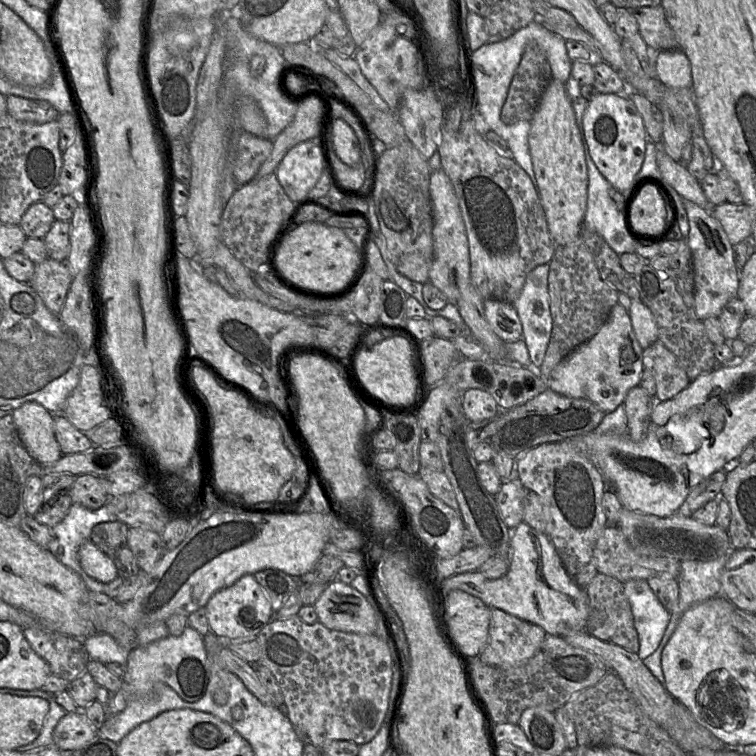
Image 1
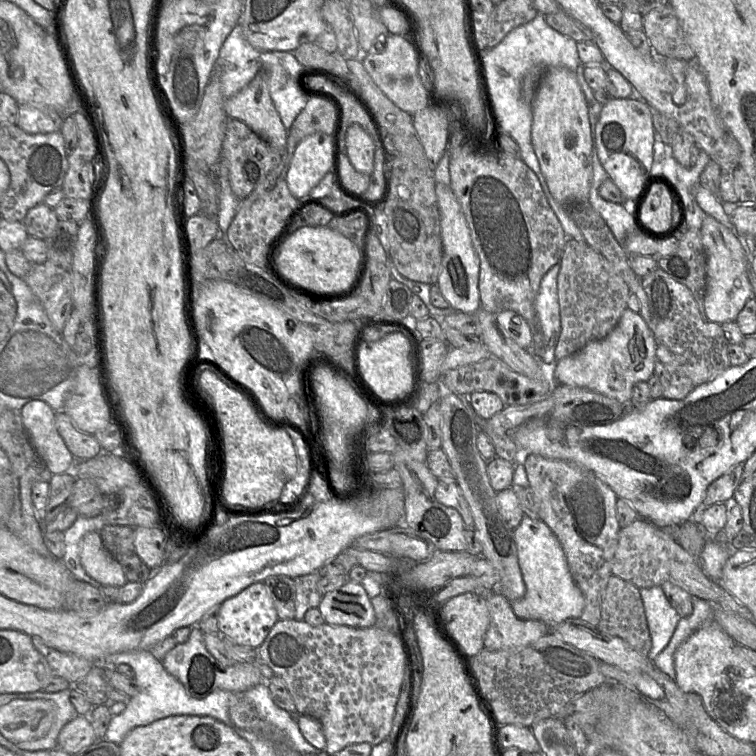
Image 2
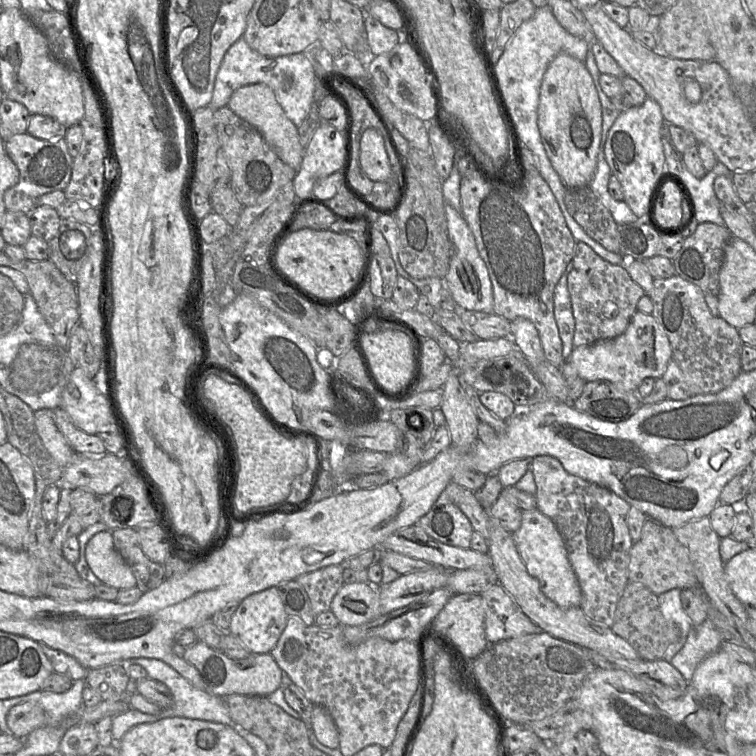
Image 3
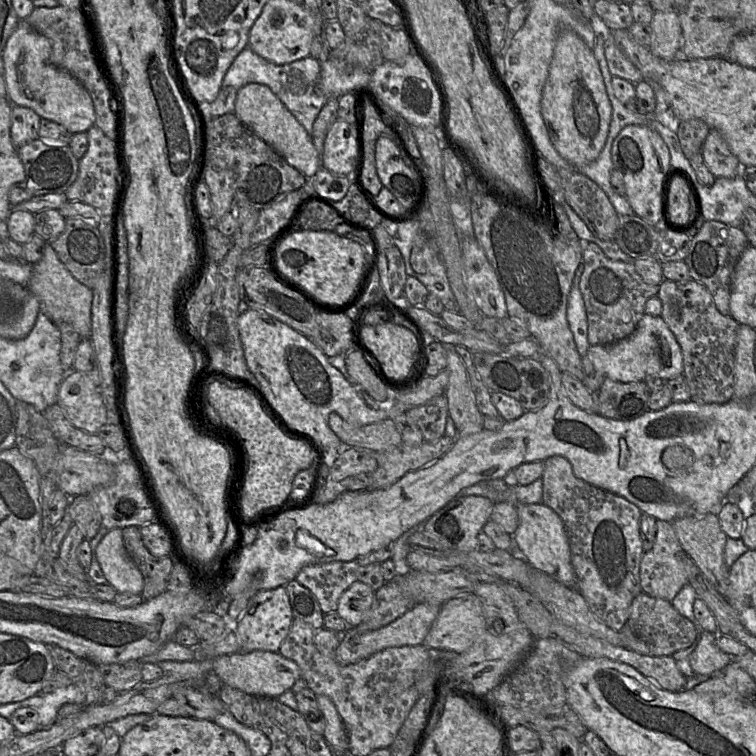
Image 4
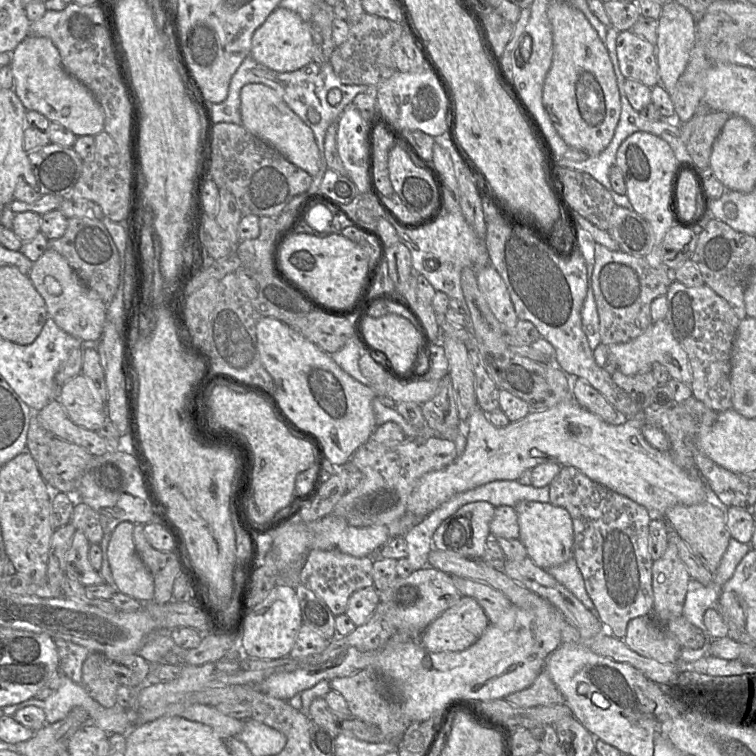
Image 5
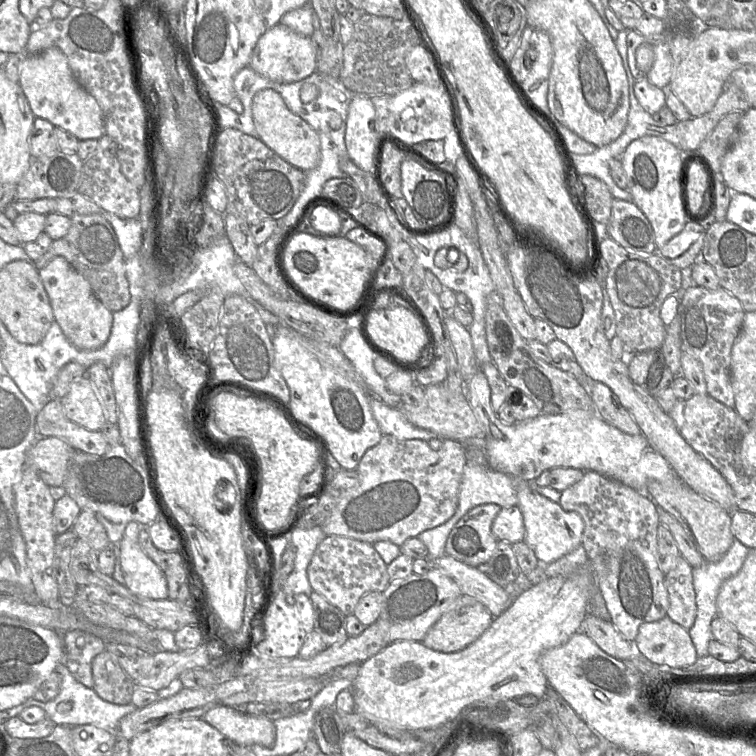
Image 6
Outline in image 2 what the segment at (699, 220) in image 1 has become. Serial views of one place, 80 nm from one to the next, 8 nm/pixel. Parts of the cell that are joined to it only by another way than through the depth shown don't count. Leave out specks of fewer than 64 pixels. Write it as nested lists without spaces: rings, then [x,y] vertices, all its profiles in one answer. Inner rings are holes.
[[[706,215],[700,227],[701,240],[706,253],[706,290],[704,296],[705,317],[715,323],[735,322],[746,302],[753,297],[750,257],[741,238],[710,215]]]

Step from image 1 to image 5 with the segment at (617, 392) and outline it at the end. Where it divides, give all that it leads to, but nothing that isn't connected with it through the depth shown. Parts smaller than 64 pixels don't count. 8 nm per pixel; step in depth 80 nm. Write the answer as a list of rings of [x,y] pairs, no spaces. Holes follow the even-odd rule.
[[[665,320],[653,322],[643,334],[629,342],[608,345],[608,362],[605,368],[611,374],[616,370],[625,375],[636,374],[650,368],[654,363],[663,365],[672,379],[691,385],[692,371],[687,353]]]

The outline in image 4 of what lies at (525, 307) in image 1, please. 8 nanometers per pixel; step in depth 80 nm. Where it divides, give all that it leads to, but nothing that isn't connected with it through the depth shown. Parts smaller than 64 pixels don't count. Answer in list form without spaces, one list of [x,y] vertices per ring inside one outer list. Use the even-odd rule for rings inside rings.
[[[582,257],[582,262],[577,269],[573,284],[572,284],[572,289],[570,291],[569,297],[568,297],[568,310],[567,310],[567,320],[569,323],[569,327],[571,331],[573,332],[574,335],[574,340],[577,346],[578,351],[582,356],[584,356],[591,346],[590,343],[588,342],[588,319],[587,319],[587,313],[583,301],[582,294],[579,289],[579,279],[583,271],[583,257]]]

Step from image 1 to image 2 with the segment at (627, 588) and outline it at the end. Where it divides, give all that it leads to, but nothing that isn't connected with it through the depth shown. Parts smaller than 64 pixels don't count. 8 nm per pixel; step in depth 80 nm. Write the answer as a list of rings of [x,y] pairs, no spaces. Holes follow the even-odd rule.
[[[661,587],[641,588],[640,595],[652,642],[647,657],[652,660],[669,643],[681,616]]]

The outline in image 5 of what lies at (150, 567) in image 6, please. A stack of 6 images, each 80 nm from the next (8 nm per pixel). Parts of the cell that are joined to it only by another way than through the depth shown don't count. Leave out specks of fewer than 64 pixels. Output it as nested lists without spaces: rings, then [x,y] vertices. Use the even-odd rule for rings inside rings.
[[[124,521],[113,531],[106,557],[116,591],[141,603],[154,599],[154,579],[138,555],[134,541],[134,523]]]

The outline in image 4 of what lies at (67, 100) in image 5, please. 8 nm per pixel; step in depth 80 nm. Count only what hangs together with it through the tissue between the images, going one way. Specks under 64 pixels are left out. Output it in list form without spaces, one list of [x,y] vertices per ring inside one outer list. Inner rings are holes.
[[[21,20],[1,54],[6,97],[13,105],[32,109],[41,118],[62,125],[71,134],[87,132],[95,125],[92,98],[77,78],[51,63],[51,54],[49,39],[31,28],[25,20]]]

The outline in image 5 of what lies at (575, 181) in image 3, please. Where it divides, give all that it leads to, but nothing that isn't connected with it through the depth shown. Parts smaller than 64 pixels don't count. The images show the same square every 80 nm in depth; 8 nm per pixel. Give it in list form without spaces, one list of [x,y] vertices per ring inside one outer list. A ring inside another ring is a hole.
[[[565,1],[552,2],[547,10],[553,31],[553,59],[543,88],[543,105],[566,144],[596,156],[610,144],[621,115],[621,96],[608,49],[585,14]]]

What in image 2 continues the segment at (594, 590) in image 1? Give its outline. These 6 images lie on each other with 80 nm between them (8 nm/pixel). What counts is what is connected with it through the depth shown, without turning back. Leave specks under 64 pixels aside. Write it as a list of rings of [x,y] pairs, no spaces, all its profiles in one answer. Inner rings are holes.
[[[610,576],[602,593],[601,620],[593,624],[599,632],[619,637],[626,641],[632,648],[644,656],[648,656],[651,649],[651,637],[644,611],[640,588],[617,576]]]

